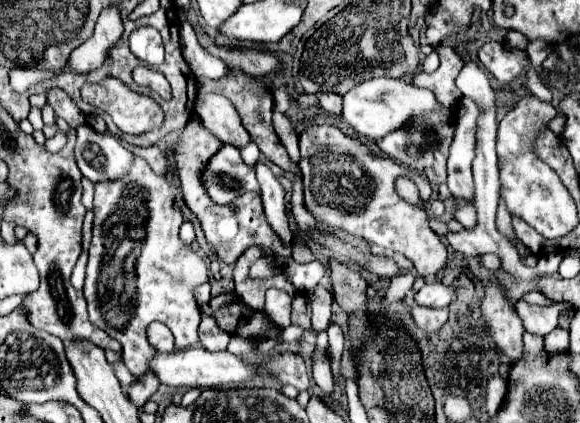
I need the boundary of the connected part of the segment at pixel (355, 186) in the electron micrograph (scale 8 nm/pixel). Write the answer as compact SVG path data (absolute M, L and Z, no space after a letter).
M310 124L300 136L300 170L304 180L306 208L312 212L316 222L324 230L342 230L346 234L358 236L368 244L388 248L404 254L412 260L418 276L430 278L446 270L448 254L440 236L430 228L428 214L424 208L408 204L398 196L394 182L398 176L410 178L418 190L420 198L426 202L432 194L426 176L400 166L392 158L374 156L368 146L346 136L336 126L330 124Z

